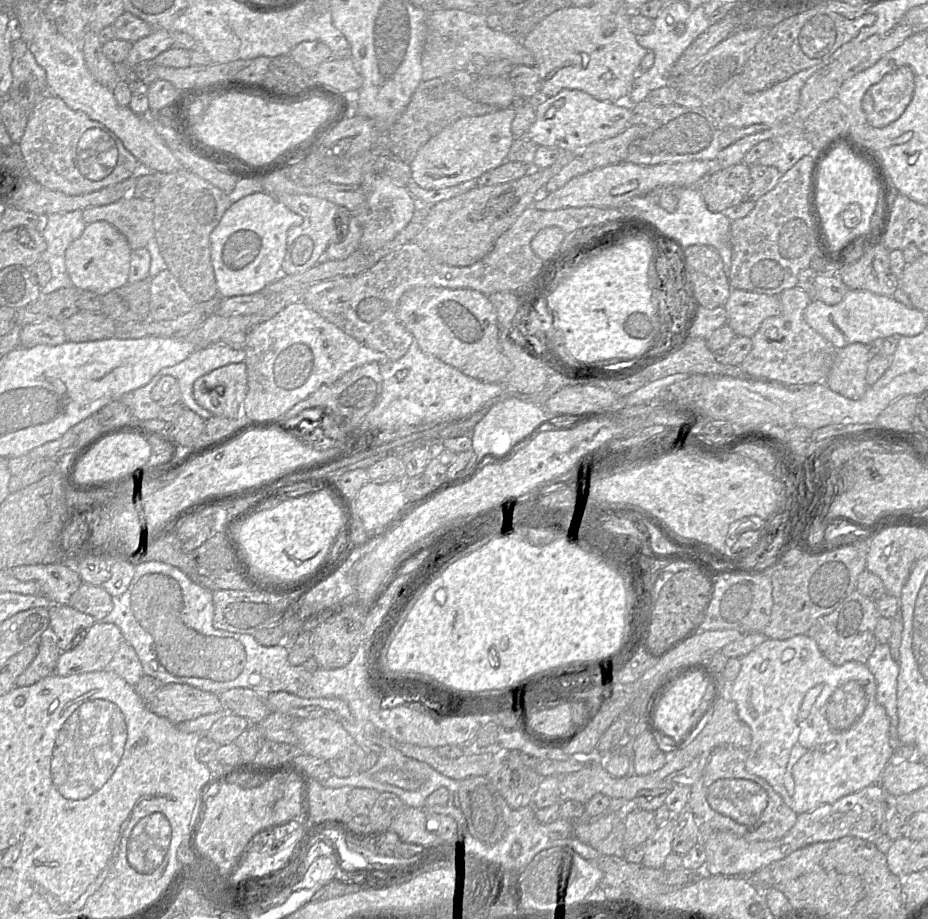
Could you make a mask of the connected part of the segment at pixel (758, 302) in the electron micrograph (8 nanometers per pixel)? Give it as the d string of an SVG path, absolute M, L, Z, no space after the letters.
M732 289L725 305L728 324L736 336L752 338L762 322L781 314L779 295L766 295Z

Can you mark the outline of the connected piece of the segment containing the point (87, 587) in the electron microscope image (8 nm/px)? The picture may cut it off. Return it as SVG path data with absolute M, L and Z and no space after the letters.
M82 582L71 596L68 605L101 622L113 609L113 597L102 586Z

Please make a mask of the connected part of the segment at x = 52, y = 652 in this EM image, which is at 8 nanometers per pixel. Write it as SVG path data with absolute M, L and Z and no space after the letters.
M48 627L39 638L37 655L16 680L16 687L33 685L39 680L54 673L61 654L56 644L56 637Z

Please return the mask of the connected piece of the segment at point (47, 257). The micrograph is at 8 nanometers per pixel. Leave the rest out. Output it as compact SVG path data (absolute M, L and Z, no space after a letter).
M74 210L70 212L53 213L42 217L41 234L47 243L47 247L41 254L40 260L46 262L51 269L51 279L41 288L42 296L47 296L61 288L73 287L65 265L65 252L68 246L81 236L86 227L82 212L83 210Z

